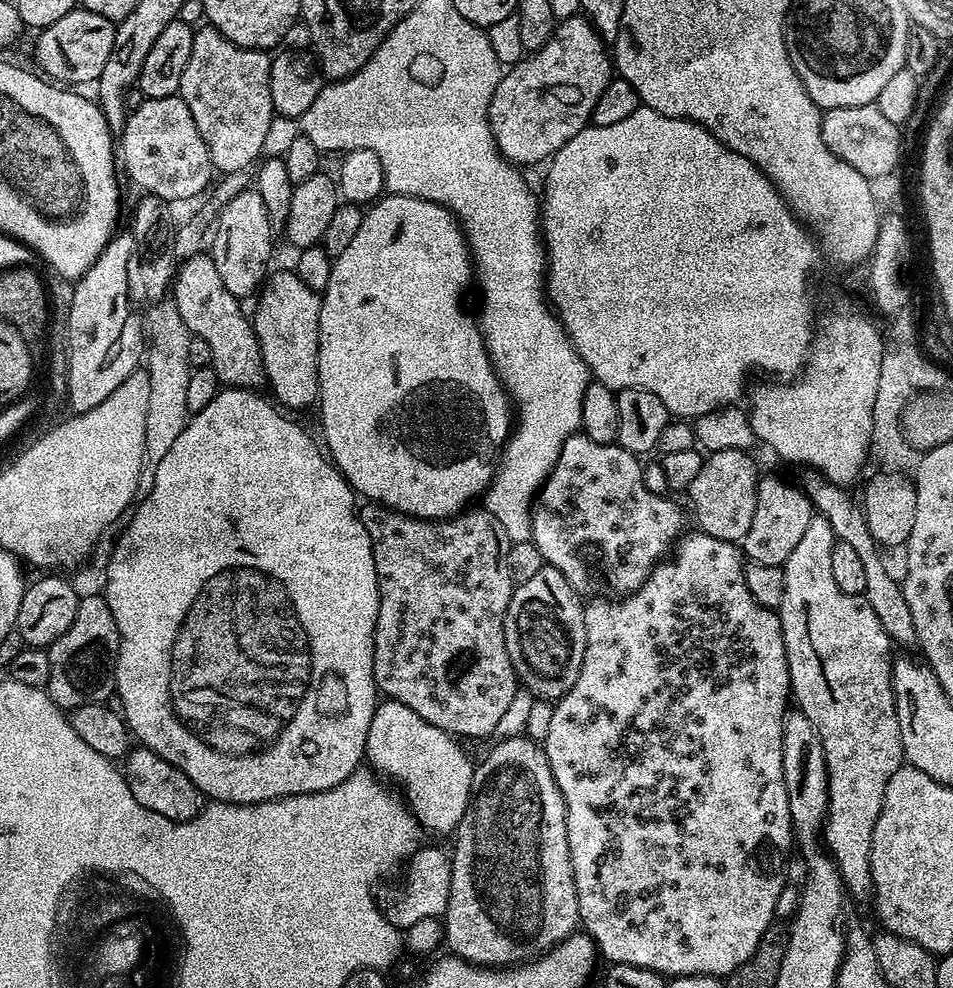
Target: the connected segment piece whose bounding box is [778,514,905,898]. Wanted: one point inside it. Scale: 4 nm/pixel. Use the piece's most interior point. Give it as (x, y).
(840, 660)

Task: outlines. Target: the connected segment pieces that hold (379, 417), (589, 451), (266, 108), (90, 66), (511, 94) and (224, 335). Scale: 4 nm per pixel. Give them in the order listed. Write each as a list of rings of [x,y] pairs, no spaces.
[[[391,194],[381,195],[363,213],[361,225],[358,234],[351,239],[350,246],[338,254],[333,259],[332,269],[330,270],[330,282],[326,286],[326,290],[322,293],[320,302],[320,341],[318,342],[318,382],[320,383],[320,398],[318,401],[318,409],[320,408],[320,428],[324,431],[323,447],[326,449],[327,455],[333,464],[340,469],[340,473],[348,480],[348,485],[352,491],[364,496],[368,502],[375,502],[377,505],[390,508],[393,512],[403,512],[405,516],[417,516],[420,520],[446,520],[449,516],[458,516],[461,512],[469,507],[468,504],[472,499],[483,497],[488,491],[488,485],[492,483],[493,476],[496,475],[496,463],[501,455],[502,449],[510,439],[510,433],[514,427],[514,405],[509,397],[508,391],[504,388],[500,375],[496,373],[496,368],[492,364],[491,358],[488,356],[488,348],[484,345],[484,335],[480,333],[480,326],[475,315],[472,316],[468,312],[464,312],[464,308],[460,305],[460,295],[468,288],[468,283],[473,283],[474,265],[472,263],[472,254],[468,247],[468,239],[464,237],[464,229],[461,228],[459,219],[453,216],[449,208],[445,208],[443,204],[438,202],[430,202],[422,198],[414,198],[413,196],[393,196]]]
[[[577,434],[566,438],[566,442],[562,446],[562,454],[558,454],[558,462],[554,462],[552,473],[544,479],[544,487],[536,494],[536,499],[532,505],[532,543],[538,546],[538,550],[542,550],[542,558],[545,565],[550,568],[557,568],[563,576],[571,582],[572,587],[580,590],[583,584],[588,580],[588,568],[584,565],[584,560],[580,557],[580,551],[588,548],[593,544],[600,551],[600,556],[604,559],[604,576],[608,579],[608,584],[613,588],[616,594],[631,594],[637,592],[646,582],[646,578],[652,572],[657,564],[661,563],[669,555],[670,549],[685,535],[684,529],[684,512],[670,500],[667,495],[660,495],[651,490],[646,490],[643,482],[644,464],[641,457],[637,453],[626,450],[621,444],[603,444],[602,442],[594,442],[590,437],[583,434]]]
[[[197,27],[192,33],[194,46],[190,50],[189,60],[186,61],[186,70],[182,70],[178,95],[186,102],[186,106],[190,106],[190,114],[194,114],[194,126],[198,126],[202,142],[206,142],[206,150],[212,159],[213,169],[220,174],[242,172],[251,169],[261,159],[266,134],[270,134],[270,122],[274,118],[270,98],[272,56],[267,51],[243,48],[230,42],[230,38],[223,36],[217,28],[203,27]]]
[[[77,6],[70,14],[66,14],[66,18],[58,18],[58,22],[39,29],[35,67],[49,81],[60,86],[95,85],[102,74],[102,66],[106,66],[110,58],[115,33],[116,24],[113,21],[102,18],[102,14],[87,12],[84,7]]]
[[[583,15],[561,19],[556,35],[537,51],[520,58],[501,75],[492,95],[488,121],[496,148],[517,166],[547,161],[574,134],[589,127],[594,102],[614,79],[614,60],[600,33]]]
[[[211,255],[191,257],[175,269],[175,277],[170,285],[170,299],[176,304],[178,314],[181,315],[182,322],[188,327],[191,335],[202,338],[202,342],[210,345],[210,366],[218,374],[221,385],[256,390],[261,387],[259,384],[265,383],[264,360],[260,357],[260,343],[256,331],[252,328],[249,313],[244,313],[244,308],[240,305],[243,303],[234,294],[230,294],[230,290],[226,290],[222,277],[218,275],[218,266],[214,266]]]

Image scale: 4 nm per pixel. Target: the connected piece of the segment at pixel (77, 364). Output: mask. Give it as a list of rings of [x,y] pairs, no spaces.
[[[120,230],[113,235],[98,258],[74,284],[68,319],[67,407],[73,413],[94,410],[98,402],[106,402],[132,372],[141,367],[145,355],[146,332],[142,320],[132,313],[134,303],[127,292],[127,266],[136,248],[131,231]]]

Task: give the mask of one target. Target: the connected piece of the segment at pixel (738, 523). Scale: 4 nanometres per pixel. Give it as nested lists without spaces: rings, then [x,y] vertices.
[[[738,449],[713,452],[705,459],[694,482],[690,482],[686,496],[692,499],[696,520],[700,523],[697,524],[699,531],[705,532],[707,536],[740,542],[750,530],[750,522],[754,522],[756,491],[761,477],[750,456],[747,451]]]

